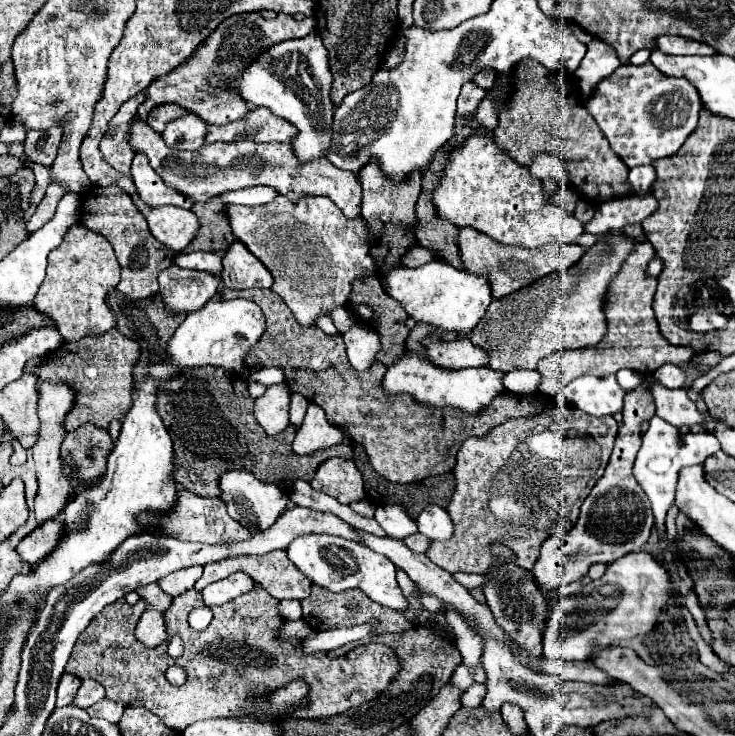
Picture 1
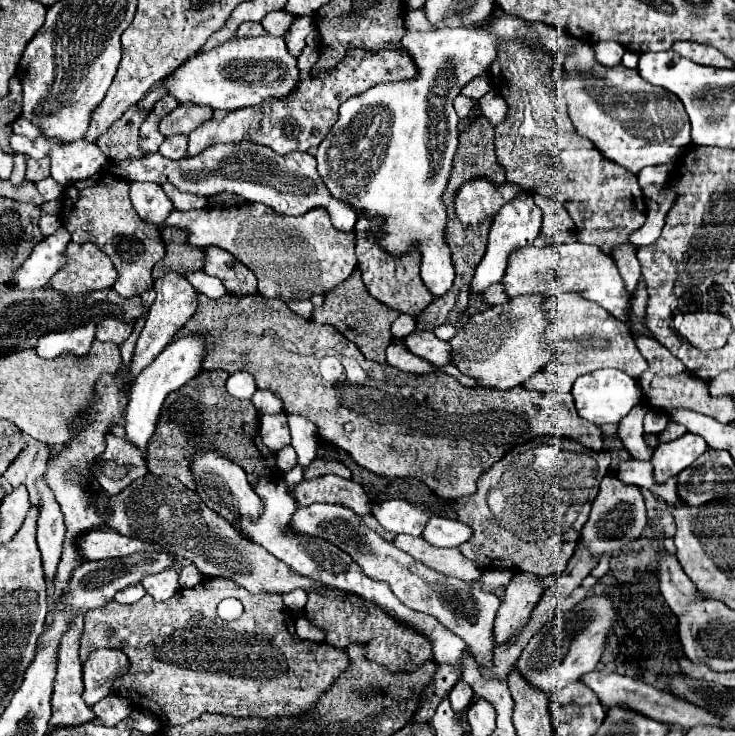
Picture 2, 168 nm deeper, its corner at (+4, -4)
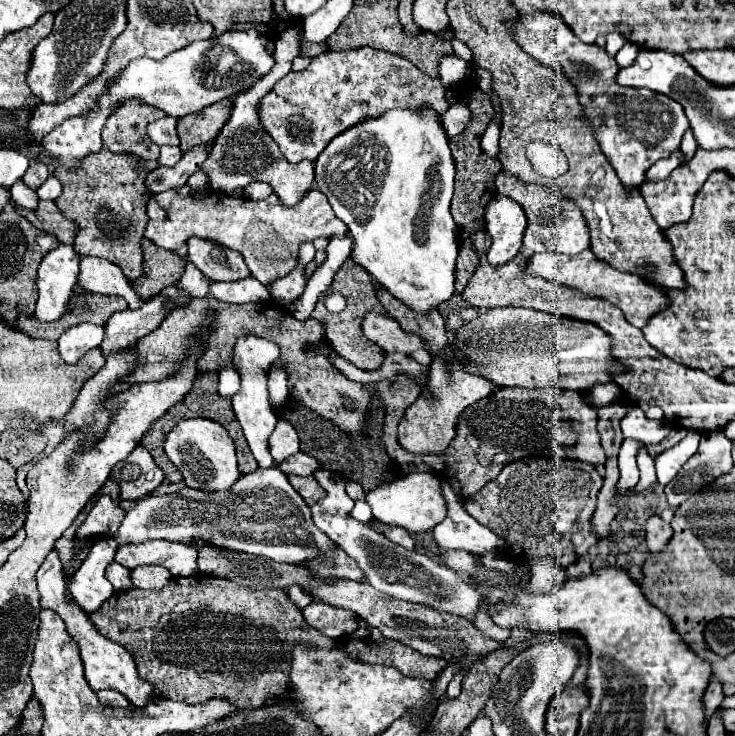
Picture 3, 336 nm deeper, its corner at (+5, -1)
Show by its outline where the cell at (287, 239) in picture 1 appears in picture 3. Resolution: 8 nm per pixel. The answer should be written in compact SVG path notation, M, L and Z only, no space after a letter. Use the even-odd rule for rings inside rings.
M311 189L297 207L281 207L277 195L269 195L261 201L247 197L221 195L221 191L209 191L207 197L183 197L177 191L165 191L151 195L147 201L149 223L145 237L161 249L179 251L189 237L201 237L225 247L241 251L251 275L263 285L289 275L295 269L299 245L303 241L315 241L317 237L333 237L349 233L343 221L333 215L327 197L319 189Z

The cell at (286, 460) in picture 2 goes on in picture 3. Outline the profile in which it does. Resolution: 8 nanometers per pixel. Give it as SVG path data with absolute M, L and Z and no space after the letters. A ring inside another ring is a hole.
M297 453L297 455L291 455L287 461L283 461L279 465L279 469L283 473L297 473L297 475L313 475L317 469L319 469L319 461L313 459L311 455L307 457L305 453Z

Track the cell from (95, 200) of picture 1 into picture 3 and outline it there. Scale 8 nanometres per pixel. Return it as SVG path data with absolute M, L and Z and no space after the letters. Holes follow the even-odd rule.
M103 147L97 155L87 155L81 161L81 167L75 167L75 171L67 171L67 167L61 167L61 163L53 171L63 185L63 193L55 203L67 219L79 225L73 249L79 255L103 257L119 265L129 281L137 279L143 271L141 239L147 227L145 205L151 197L149 189L145 187L145 177L149 171L139 171L139 163L139 157L133 153L113 153Z

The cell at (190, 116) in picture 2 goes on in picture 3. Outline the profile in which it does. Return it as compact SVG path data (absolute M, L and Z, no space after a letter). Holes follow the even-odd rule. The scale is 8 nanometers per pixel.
M223 99L221 103L213 103L205 107L197 115L185 115L185 119L177 121L177 131L181 139L181 151L191 151L193 147L205 143L213 145L221 127L227 123L231 115L231 99Z

